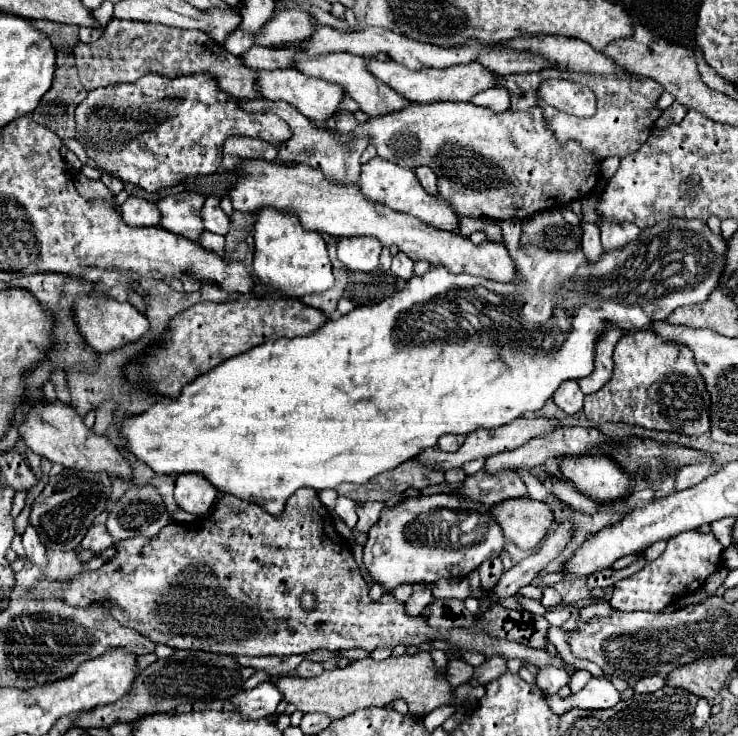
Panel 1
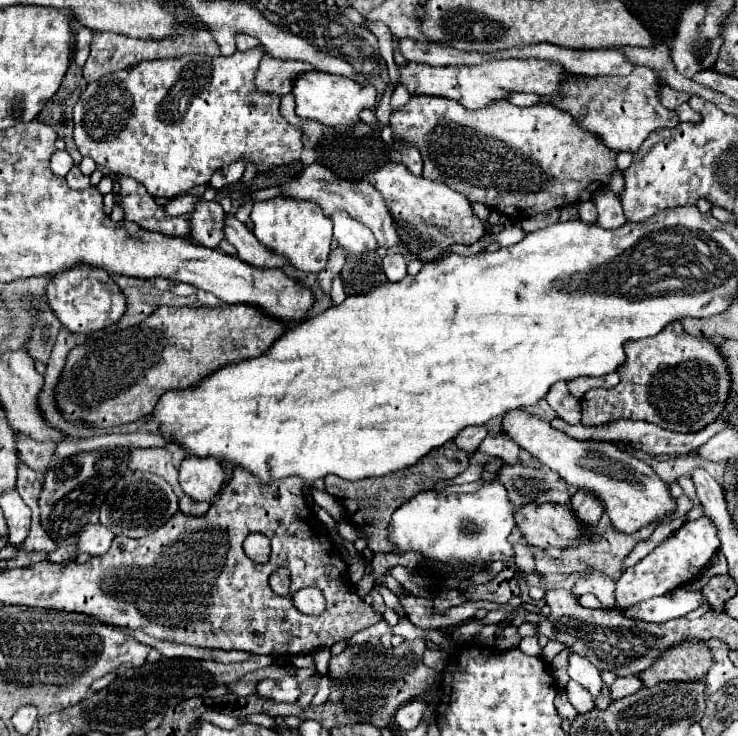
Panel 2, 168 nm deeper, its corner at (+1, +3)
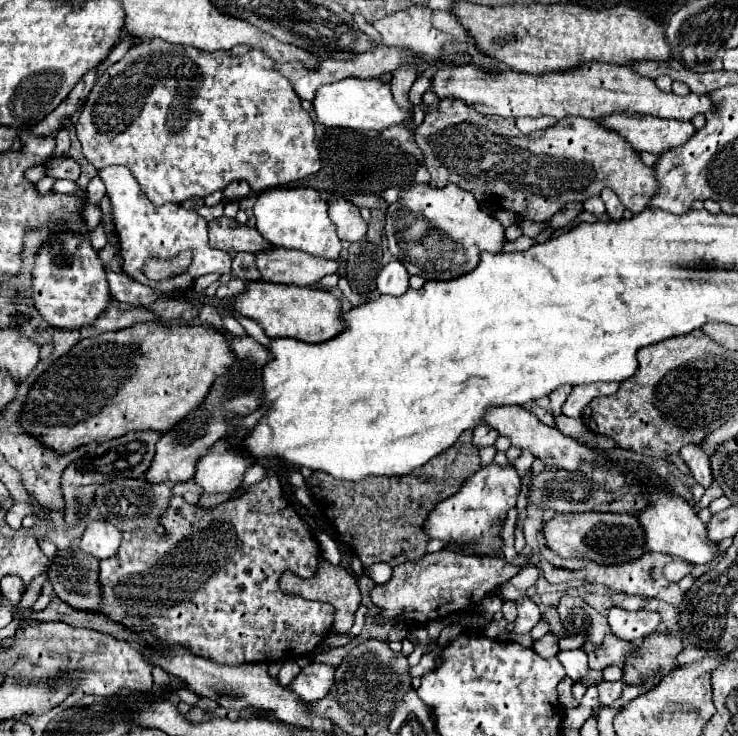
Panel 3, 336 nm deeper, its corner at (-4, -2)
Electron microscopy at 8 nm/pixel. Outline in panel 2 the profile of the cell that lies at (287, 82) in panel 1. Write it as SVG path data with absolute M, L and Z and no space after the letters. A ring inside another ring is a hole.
M306 71L304 75L296 75L296 79L292 81L292 95L296 99L296 115L316 119L328 127L338 127L338 125L350 127L358 123L362 109L366 107L374 109L376 103L374 87L362 87L348 77L322 71Z

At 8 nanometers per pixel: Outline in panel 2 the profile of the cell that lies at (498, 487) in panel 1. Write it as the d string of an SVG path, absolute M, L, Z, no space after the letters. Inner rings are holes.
M502 465L494 477L508 491L508 499L514 507L522 503L568 503L568 485L560 475L546 467Z

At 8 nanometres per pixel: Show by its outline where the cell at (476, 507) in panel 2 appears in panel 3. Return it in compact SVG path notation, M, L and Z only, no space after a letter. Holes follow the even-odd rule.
M491 462L483 466L479 472L475 472L455 496L437 504L437 508L425 520L425 532L431 538L439 538L447 542L453 542L453 540L461 544L473 542L475 544L473 550L477 554L499 554L501 552L499 520L503 520L507 512L515 506L519 490L521 490L521 478L515 466L513 464L499 466Z

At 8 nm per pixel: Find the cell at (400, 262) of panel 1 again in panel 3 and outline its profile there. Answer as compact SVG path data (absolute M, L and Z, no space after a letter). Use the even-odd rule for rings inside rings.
M391 260L387 266L381 268L377 276L377 290L389 296L401 296L409 288L409 274L399 260Z

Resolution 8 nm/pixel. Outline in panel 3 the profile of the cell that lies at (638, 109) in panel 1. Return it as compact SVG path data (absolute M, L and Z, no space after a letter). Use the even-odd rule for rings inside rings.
M633 114L607 116L603 118L603 126L619 132L637 152L647 150L653 154L677 148L695 134L695 126L687 120L661 120Z

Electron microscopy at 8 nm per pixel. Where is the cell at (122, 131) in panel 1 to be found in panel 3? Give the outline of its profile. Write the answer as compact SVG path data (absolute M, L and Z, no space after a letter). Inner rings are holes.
M139 40L137 46L133 46L119 62L115 62L113 66L109 66L103 76L97 80L95 88L89 94L89 100L85 104L85 110L81 112L75 130L77 130L77 138L83 146L83 154L85 158L95 166L95 168L107 168L107 166L127 166L131 170L131 174L135 176L135 180L139 182L143 194L155 204L183 204L185 200L191 198L203 198L215 190L223 190L229 182L233 180L245 180L253 192L263 192L267 188L275 188L275 186L285 186L291 184L295 180L303 180L309 174L319 172L321 168L321 160L319 160L319 150L315 146L315 122L311 120L311 116L301 108L301 100L295 96L293 86L289 84L289 80L285 80L285 76L281 76L275 68L273 68L273 60L269 56L265 56L265 52L261 50L249 50L247 54L241 56L233 56L229 50L221 50L221 52L203 52L197 50L193 46L179 46L179 44L169 44L163 40Z

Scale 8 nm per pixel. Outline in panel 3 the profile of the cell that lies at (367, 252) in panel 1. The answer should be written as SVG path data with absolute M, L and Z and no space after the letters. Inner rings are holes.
M329 198L329 216L337 226L337 234L341 240L357 242L365 238L367 222L361 218L359 208L345 198Z

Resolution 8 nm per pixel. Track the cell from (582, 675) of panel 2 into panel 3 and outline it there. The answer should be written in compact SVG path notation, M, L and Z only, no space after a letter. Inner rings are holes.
M577 648L577 650L561 650L557 658L563 664L563 668L567 670L567 676L573 678L575 682L579 682L579 678L583 678L583 676L589 674L587 652L583 648Z

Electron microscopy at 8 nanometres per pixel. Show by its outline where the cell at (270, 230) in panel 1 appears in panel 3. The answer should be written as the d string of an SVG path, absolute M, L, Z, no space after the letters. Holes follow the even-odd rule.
M299 186L299 188L265 190L257 198L253 206L253 214L257 218L257 230L273 246L295 248L321 258L333 258L333 260L339 258L341 240L327 214L327 202L323 200L321 192L317 192L315 188Z

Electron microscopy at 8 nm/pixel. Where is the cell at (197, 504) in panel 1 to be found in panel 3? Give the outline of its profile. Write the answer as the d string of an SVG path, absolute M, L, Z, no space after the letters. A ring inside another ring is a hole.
M209 452L197 462L195 480L205 494L235 492L251 464L255 460L243 452Z

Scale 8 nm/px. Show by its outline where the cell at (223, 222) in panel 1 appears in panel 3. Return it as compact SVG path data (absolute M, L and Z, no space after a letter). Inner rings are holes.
M271 248L259 252L255 258L261 278L265 282L279 282L279 284L311 286L321 278L325 278L327 274L335 274L339 270L337 260L321 260L301 250Z

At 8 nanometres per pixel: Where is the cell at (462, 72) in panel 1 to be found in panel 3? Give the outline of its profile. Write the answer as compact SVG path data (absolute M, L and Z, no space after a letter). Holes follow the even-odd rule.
M473 64L449 68L443 66L433 76L433 92L439 98L459 98L467 102L477 112L485 116L497 114L503 118L519 118L519 116L553 116L563 120L567 116L581 116L581 118L605 118L617 112L637 112L649 114L657 118L675 118L675 120L691 120L697 114L715 112L713 100L703 94L687 94L677 96L673 92L663 92L655 86L653 80L637 74L627 66L617 64L583 64L577 70L569 72L553 72L543 76L521 74L521 72L497 72L489 74L479 70Z

